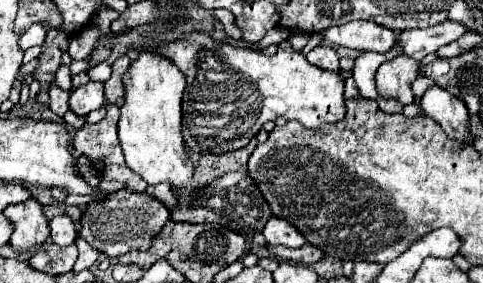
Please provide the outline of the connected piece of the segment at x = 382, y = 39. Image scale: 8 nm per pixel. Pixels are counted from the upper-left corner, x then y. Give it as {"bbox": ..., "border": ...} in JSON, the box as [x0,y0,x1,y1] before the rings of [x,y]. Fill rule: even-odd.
{"bbox":[322,22,396,54],"border":[[[348,22],[342,26],[332,26],[322,32],[332,44],[354,48],[360,52],[380,52],[386,54],[396,44],[396,34],[384,26],[374,26],[374,22]]]}

